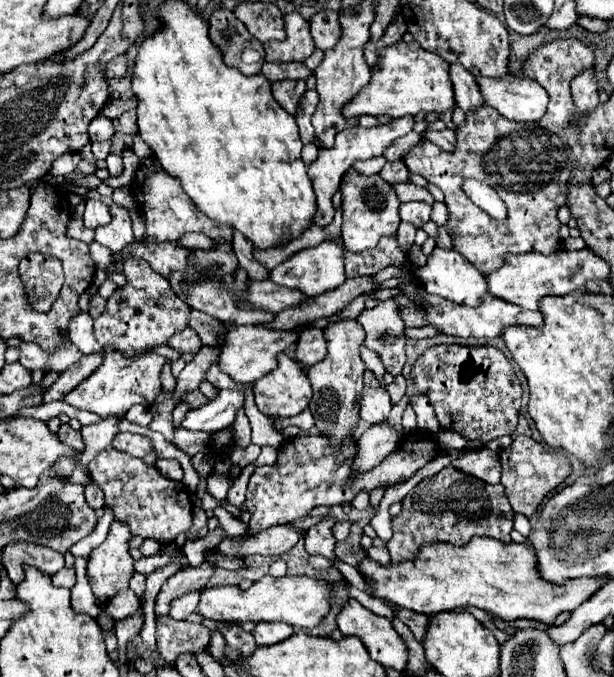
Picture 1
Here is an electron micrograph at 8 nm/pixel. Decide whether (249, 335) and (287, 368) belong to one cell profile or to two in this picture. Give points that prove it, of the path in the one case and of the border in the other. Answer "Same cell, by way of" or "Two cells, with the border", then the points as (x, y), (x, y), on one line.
Two cells, with the border (251, 387), (253, 383), (260, 381), (260, 378), (267, 376), (270, 372), (273, 372), (278, 367), (277, 361), (279, 360), (279, 355), (284, 353)

